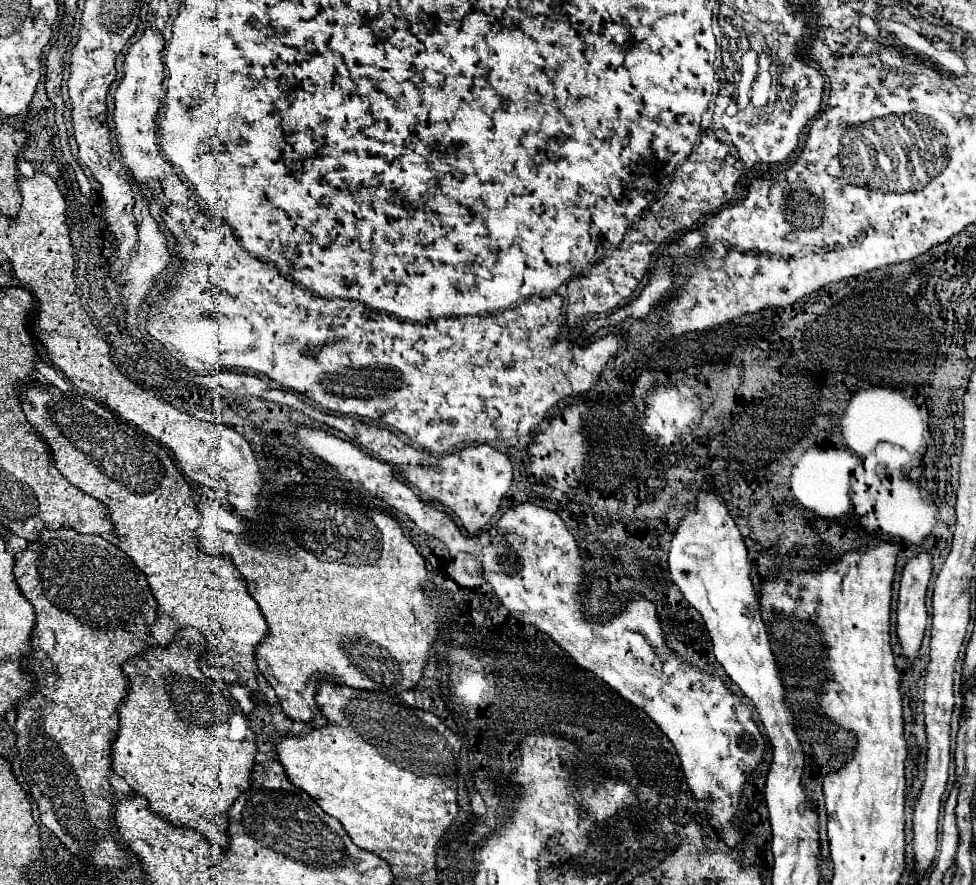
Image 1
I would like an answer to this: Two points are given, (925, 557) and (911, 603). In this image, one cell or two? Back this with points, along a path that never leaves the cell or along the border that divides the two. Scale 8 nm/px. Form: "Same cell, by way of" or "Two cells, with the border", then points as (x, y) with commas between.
Same cell, by way of (917, 589)

